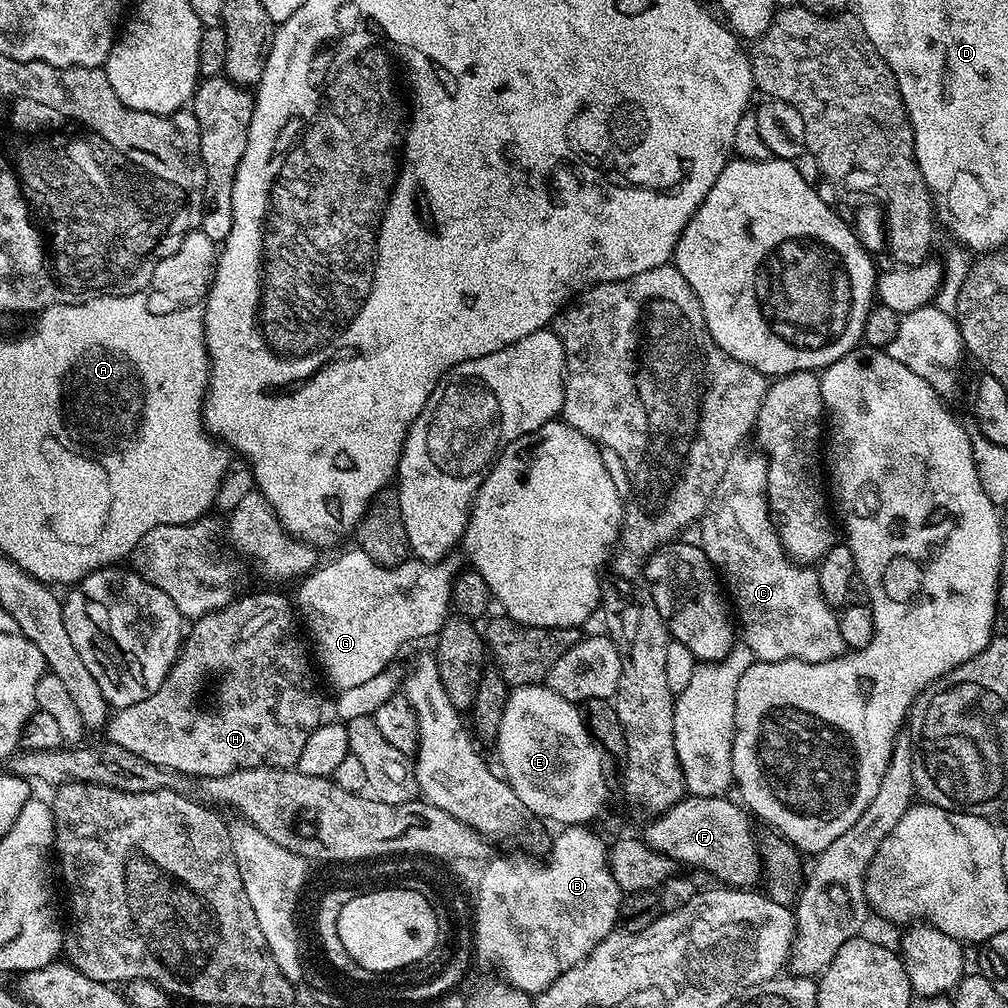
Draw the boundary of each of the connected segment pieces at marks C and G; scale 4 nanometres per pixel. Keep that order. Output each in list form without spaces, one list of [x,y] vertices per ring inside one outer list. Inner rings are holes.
[[[744,450],[733,456],[730,466],[726,466],[726,474],[722,474],[722,482],[718,482],[718,490],[714,490],[707,510],[698,521],[699,528],[698,543],[708,555],[713,568],[722,577],[723,587],[738,617],[739,631],[740,628],[744,631],[742,643],[750,646],[756,660],[826,662],[844,655],[846,649],[838,630],[840,617],[837,609],[830,607],[826,598],[822,598],[815,567],[798,564],[789,558],[780,541],[776,521],[768,507],[767,456],[756,450]]]
[[[355,546],[349,548],[349,552],[334,557],[329,564],[321,563],[313,568],[299,581],[300,589],[294,595],[294,604],[310,637],[319,671],[322,676],[324,671],[325,678],[340,692],[350,690],[350,686],[359,686],[361,682],[374,678],[374,674],[385,671],[391,665],[388,663],[395,658],[396,651],[407,640],[435,637],[450,615],[454,581],[448,562],[409,558],[393,568],[381,568],[374,567],[370,554]]]

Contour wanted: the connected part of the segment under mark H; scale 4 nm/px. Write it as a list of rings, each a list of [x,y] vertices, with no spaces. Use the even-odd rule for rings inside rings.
[[[276,592],[240,594],[226,606],[194,621],[160,689],[150,694],[150,698],[134,702],[134,706],[115,709],[106,725],[106,740],[186,778],[225,776],[247,768],[290,768],[302,754],[306,738],[322,722],[320,688],[315,675],[314,660],[302,635],[293,601]],[[212,674],[224,676],[216,688],[216,705],[199,708],[196,695]]]

